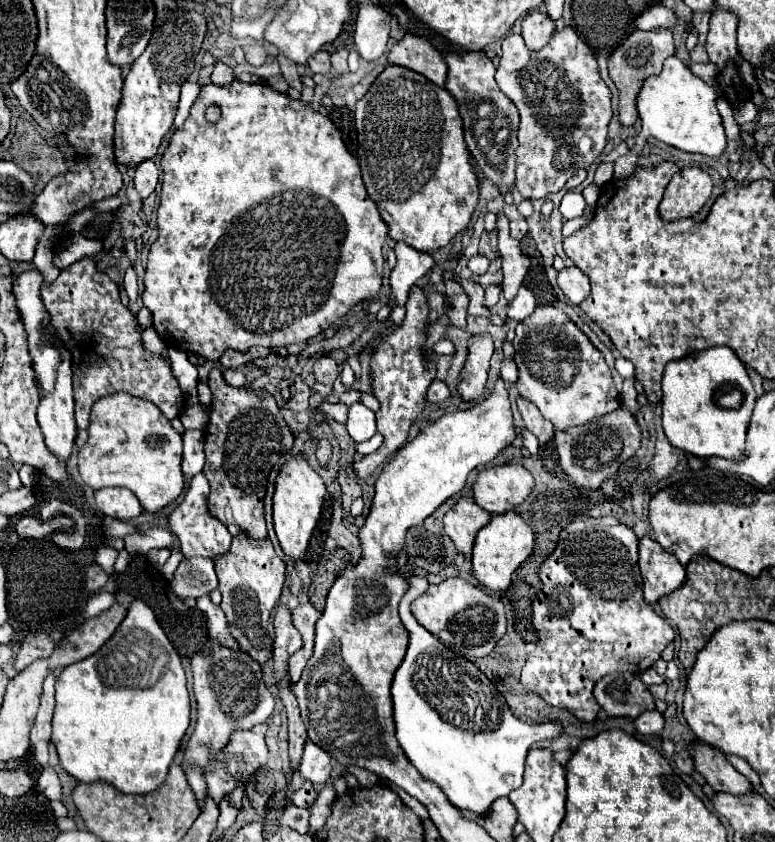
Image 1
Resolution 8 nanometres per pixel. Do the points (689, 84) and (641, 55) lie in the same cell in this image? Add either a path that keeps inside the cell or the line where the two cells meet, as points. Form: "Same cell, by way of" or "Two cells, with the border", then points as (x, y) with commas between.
Two cells, with the border (639, 119), (637, 99), (641, 87), (648, 78), (660, 74), (663, 70), (664, 62), (674, 55)

